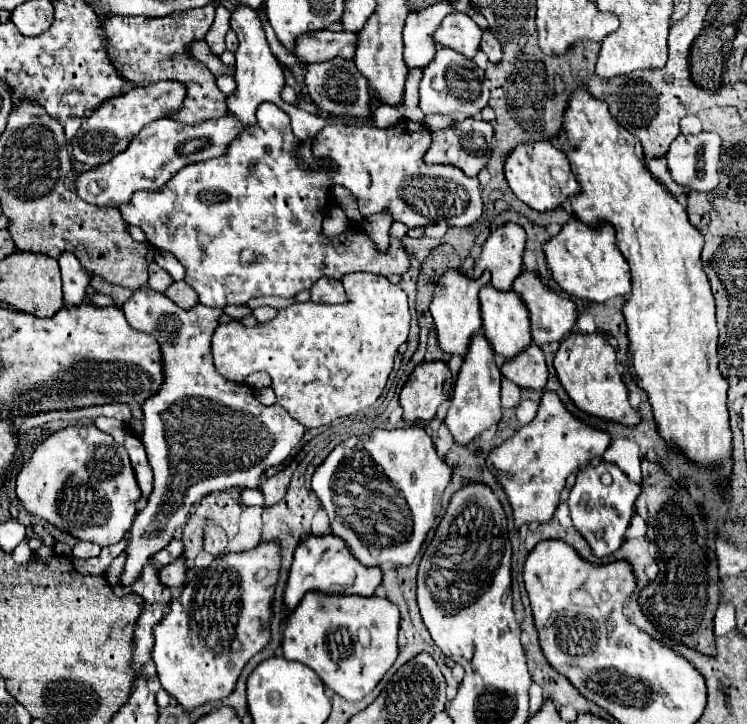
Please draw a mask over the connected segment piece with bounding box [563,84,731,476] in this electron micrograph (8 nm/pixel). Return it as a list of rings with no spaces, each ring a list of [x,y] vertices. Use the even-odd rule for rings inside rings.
[[[577,86],[567,102],[563,114],[563,130],[569,138],[567,160],[579,182],[579,194],[569,198],[575,216],[587,224],[609,222],[617,232],[617,246],[631,268],[633,292],[627,300],[623,314],[627,322],[629,350],[633,378],[649,394],[653,416],[659,426],[659,434],[681,448],[693,462],[701,466],[721,464],[721,474],[731,472],[731,430],[727,414],[727,380],[721,376],[717,364],[717,322],[715,302],[709,288],[709,280],[703,272],[701,250],[703,234],[691,226],[685,206],[647,170],[645,154],[639,140],[615,122],[609,114],[607,102],[597,100],[587,86]]]

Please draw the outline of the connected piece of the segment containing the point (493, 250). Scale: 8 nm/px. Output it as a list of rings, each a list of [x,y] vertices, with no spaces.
[[[505,222],[485,240],[473,266],[473,278],[479,278],[483,270],[489,270],[491,284],[497,290],[511,290],[513,278],[523,270],[523,248],[525,230],[515,222]]]

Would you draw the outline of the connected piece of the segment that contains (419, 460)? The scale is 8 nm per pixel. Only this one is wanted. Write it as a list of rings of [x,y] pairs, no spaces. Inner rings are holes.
[[[421,426],[373,430],[343,440],[313,474],[313,490],[331,520],[331,532],[345,540],[353,556],[365,566],[409,566],[427,538],[439,510],[441,494],[451,480],[451,466],[437,454],[431,436]]]

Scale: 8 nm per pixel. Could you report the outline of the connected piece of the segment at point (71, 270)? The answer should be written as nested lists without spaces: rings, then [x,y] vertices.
[[[63,252],[59,256],[63,276],[63,298],[65,306],[77,306],[85,300],[85,288],[89,286],[89,272],[81,264],[73,264],[73,254]]]

